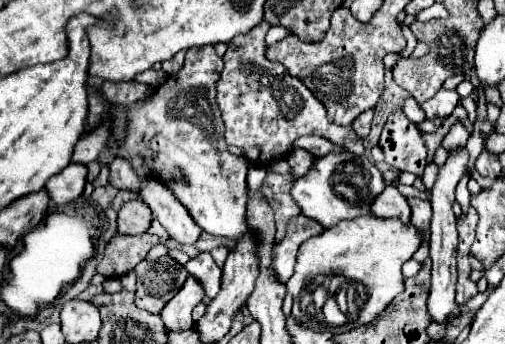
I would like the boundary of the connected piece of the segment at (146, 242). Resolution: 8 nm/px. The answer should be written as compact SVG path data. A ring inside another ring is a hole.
M118 233L108 243L104 259L98 265L98 273L102 273L104 277L120 277L120 275L128 273L130 269L134 269L148 255L148 251L158 243L168 245L168 249L180 249L180 251L188 253L190 257L194 257L198 253L194 245L178 245L172 239L164 241L152 233L142 233L136 237Z

